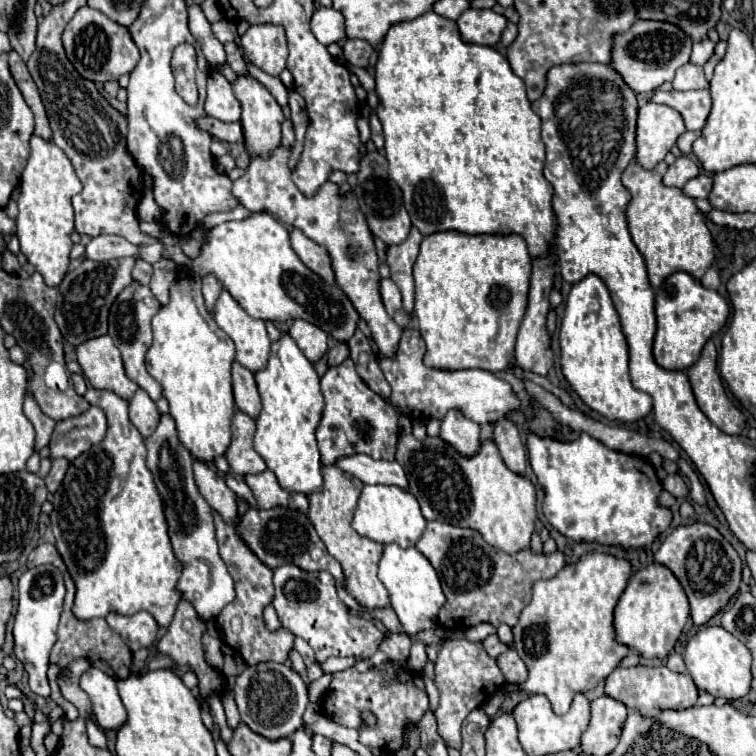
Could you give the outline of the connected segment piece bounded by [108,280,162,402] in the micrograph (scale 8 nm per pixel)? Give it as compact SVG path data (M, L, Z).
M132 280L130 286L126 286L114 300L112 308L110 308L110 316L108 316L108 334L112 336L116 348L122 352L122 360L124 360L124 368L126 368L126 376L130 380L136 380L140 388L144 388L148 392L148 396L156 402L162 396L162 388L158 384L156 378L152 378L146 370L146 350L152 344L152 328L150 328L150 318L154 316L156 308L160 308L160 302L156 300L156 296L150 292L148 286L140 284L138 280Z

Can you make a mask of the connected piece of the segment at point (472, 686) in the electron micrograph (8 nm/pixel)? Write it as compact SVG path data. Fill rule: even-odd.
M460 638L460 640L446 640L440 646L438 658L436 658L436 670L434 670L434 684L440 692L440 704L434 712L436 720L438 720L438 734L442 736L442 740L446 742L448 748L460 750L462 720L472 710L480 708L500 684L506 684L506 678L504 678L502 670L498 668L496 658L488 656L482 642L472 642L468 638Z

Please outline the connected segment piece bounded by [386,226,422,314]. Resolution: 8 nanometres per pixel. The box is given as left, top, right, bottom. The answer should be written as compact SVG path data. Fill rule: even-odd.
M416 226L410 228L408 238L402 244L388 248L388 266L390 266L390 278L400 288L404 308L412 314L414 310L414 278L412 278L412 266L418 256L418 248L422 242L422 234Z

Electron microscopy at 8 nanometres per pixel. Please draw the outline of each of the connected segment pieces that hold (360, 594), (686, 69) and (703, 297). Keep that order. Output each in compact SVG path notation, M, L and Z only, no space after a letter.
M336 464L322 466L322 476L324 476L324 486L318 492L308 494L308 518L312 520L318 536L326 544L328 552L342 564L344 576L346 576L346 590L364 606L368 608L382 608L388 606L388 590L384 584L378 580L378 562L382 556L384 546L380 542L374 542L366 536L360 536L352 526L352 516L356 510L356 502L360 496L360 488L364 486L362 480L358 480L352 474L342 472Z
M684 64L676 70L676 78L674 78L674 88L676 90L702 90L702 88L710 88L702 66L696 64Z
M688 272L670 274L664 284L656 290L656 318L658 330L654 338L654 358L666 370L686 370L692 366L702 346L716 334L728 320L728 302L716 292L704 288Z

